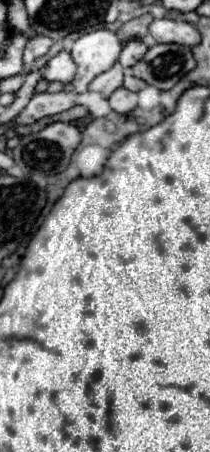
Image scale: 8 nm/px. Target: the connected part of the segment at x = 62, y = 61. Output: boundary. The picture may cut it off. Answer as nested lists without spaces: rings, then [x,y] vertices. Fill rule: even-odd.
[[[60,51],[46,65],[42,65],[38,71],[40,71],[40,75],[42,75],[44,81],[48,81],[48,83],[58,81],[58,83],[66,85],[66,83],[72,81],[72,77],[76,73],[76,65],[74,65],[74,61],[72,61],[72,57],[70,57],[68,51]]]

